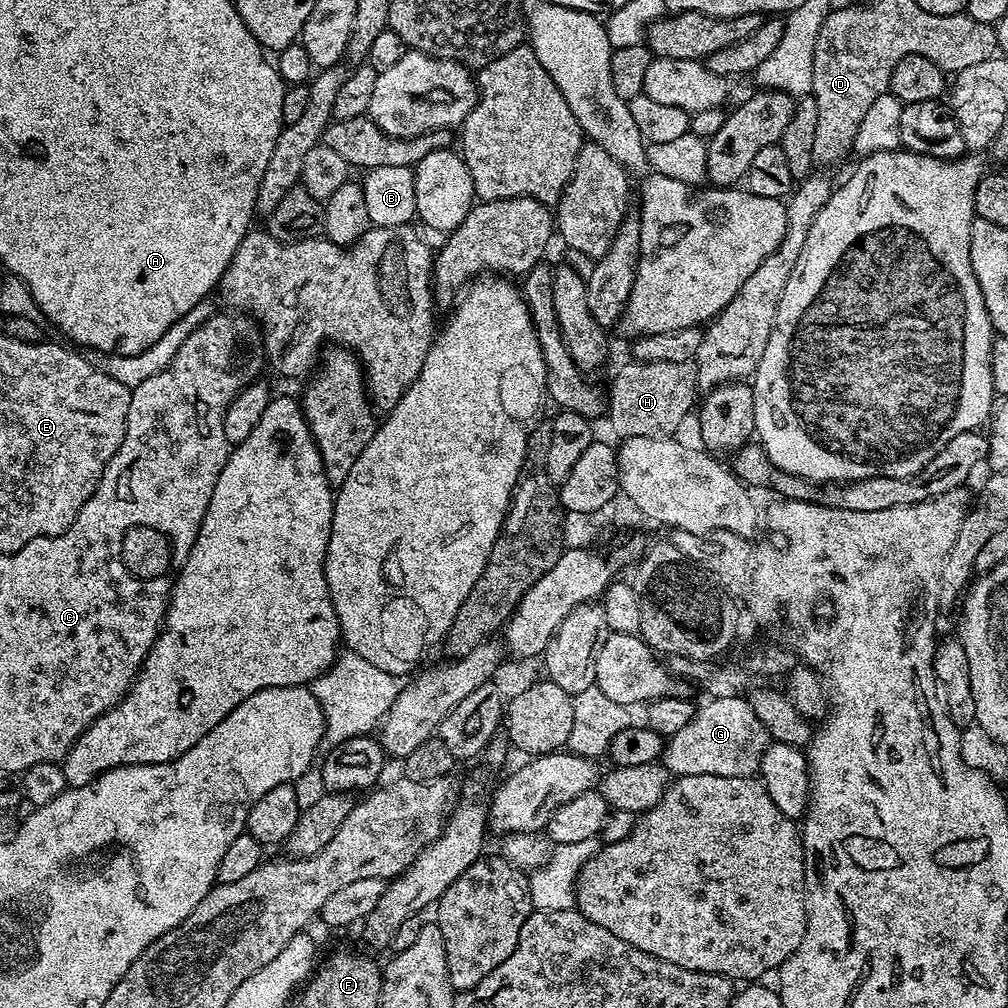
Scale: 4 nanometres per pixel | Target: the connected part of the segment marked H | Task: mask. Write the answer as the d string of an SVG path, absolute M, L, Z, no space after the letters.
M627 362L616 372L612 380L612 389L606 392L606 420L612 423L612 428L618 437L627 438L637 436L638 438L658 439L660 437L671 437L680 428L680 423L688 416L688 411L693 411L697 403L698 385L696 382L696 369L691 363L682 362Z

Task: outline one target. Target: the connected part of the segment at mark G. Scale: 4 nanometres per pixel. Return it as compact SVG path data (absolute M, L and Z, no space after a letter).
M713 696L705 701L678 734L667 737L662 757L664 769L673 777L690 774L722 774L722 778L756 776L770 737L750 702L744 696Z

